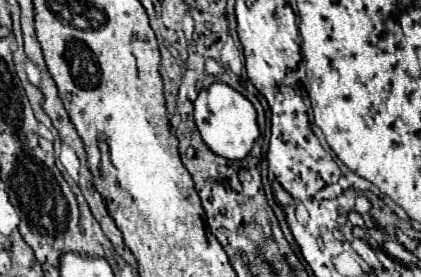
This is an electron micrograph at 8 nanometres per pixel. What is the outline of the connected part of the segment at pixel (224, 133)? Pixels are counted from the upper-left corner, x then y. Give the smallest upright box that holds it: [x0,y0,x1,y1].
[195,81,259,159]

